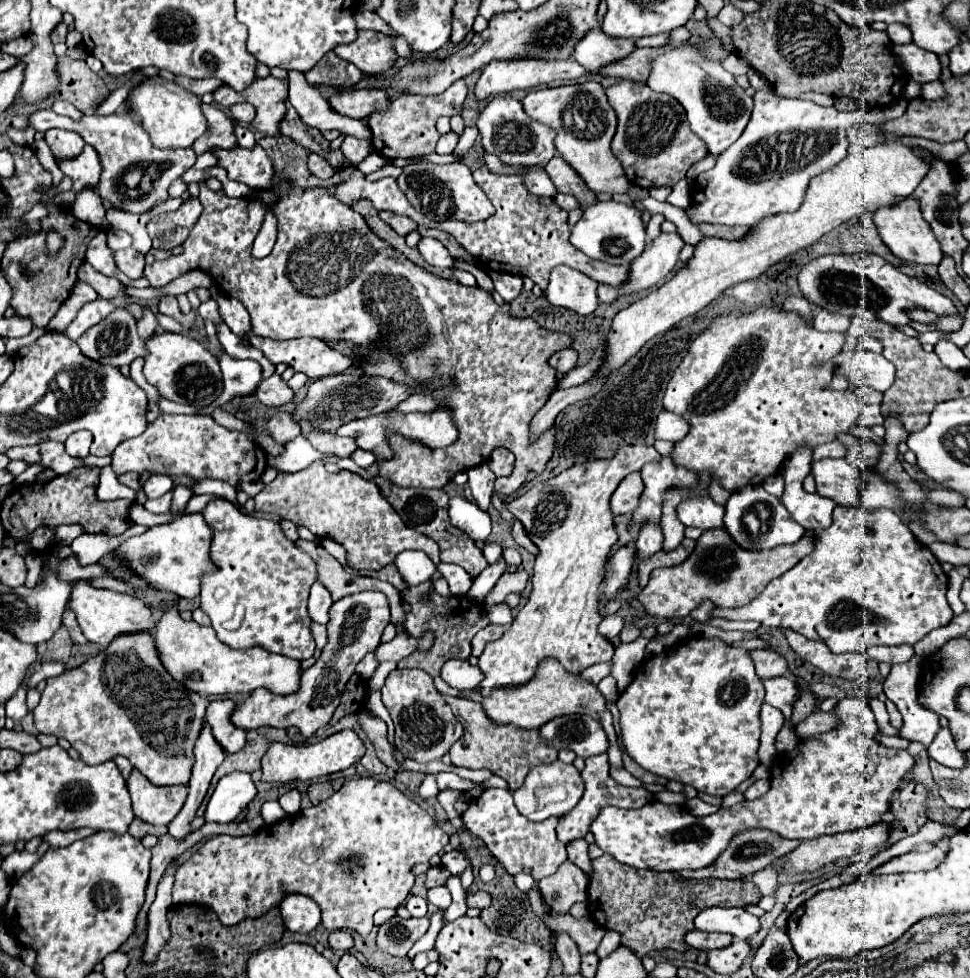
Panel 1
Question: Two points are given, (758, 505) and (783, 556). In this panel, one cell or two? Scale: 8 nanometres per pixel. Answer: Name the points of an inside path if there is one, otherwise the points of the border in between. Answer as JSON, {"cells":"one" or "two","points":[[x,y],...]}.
{"cells":"two","points":[[750,551],[760,552],[776,550],[778,547],[788,546],[789,544],[800,542],[800,539],[803,538],[804,535]]}

